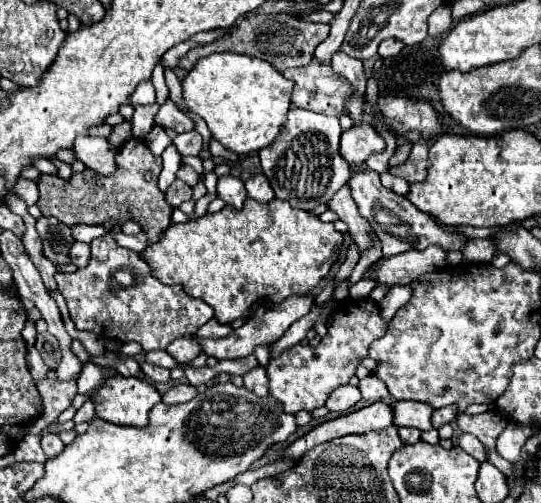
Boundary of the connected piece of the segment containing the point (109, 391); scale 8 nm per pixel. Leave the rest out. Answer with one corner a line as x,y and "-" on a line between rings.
120,374
110,376
92,392
96,416
118,426
148,424
148,412
160,400
158,390
150,382

